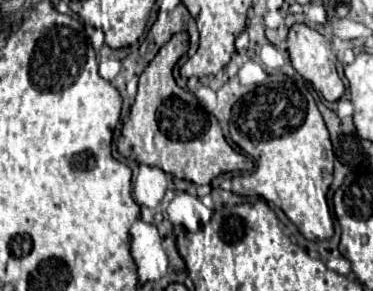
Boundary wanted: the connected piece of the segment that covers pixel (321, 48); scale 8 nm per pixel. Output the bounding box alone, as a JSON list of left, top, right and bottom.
[288,23,344,101]

